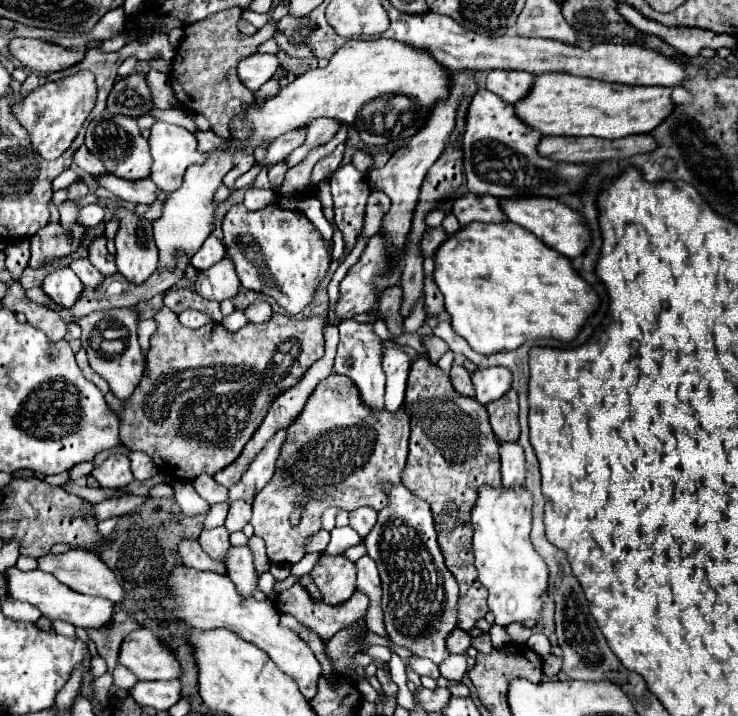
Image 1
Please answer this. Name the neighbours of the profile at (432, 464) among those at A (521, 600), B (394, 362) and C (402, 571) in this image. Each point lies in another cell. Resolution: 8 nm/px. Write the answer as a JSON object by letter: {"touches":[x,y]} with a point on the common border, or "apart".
{"A":{"touches":[472,542]},"B":{"touches":[406,383]},"C":{"touches":[439,545]}}

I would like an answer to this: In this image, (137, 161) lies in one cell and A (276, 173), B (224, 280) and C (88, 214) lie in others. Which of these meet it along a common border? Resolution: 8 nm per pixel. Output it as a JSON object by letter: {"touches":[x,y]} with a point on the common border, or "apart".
{"A":"apart","B":"apart","C":"apart"}

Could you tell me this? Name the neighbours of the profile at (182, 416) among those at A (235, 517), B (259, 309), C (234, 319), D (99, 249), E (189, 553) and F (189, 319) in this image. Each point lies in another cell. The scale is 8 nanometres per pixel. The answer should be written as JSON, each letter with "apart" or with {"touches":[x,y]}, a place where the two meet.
{"A":"apart","B":{"touches":[263,322]},"C":{"touches":[233,331]},"D":"apart","E":"apart","F":{"touches":[190,327]}}

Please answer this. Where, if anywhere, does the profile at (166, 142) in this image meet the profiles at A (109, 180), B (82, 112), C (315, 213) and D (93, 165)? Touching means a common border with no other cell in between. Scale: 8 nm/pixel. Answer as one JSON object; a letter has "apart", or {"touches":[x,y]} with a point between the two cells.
{"A":{"touches":[153,182]},"B":"apart","C":"apart","D":"apart"}

